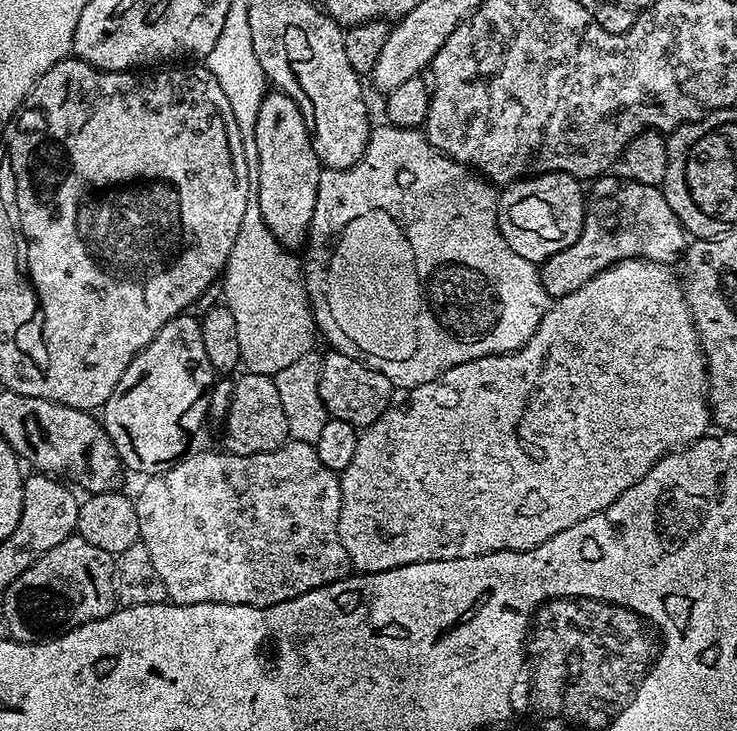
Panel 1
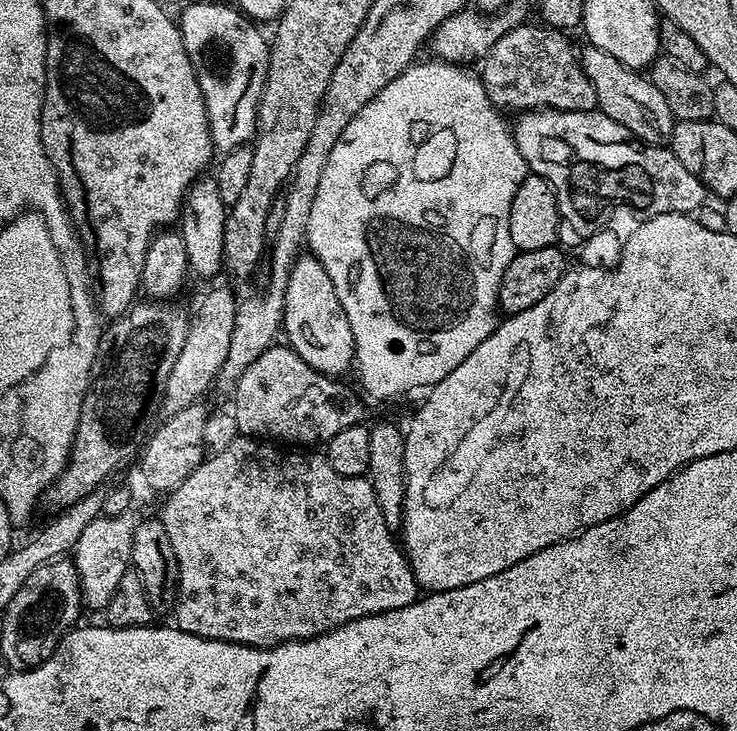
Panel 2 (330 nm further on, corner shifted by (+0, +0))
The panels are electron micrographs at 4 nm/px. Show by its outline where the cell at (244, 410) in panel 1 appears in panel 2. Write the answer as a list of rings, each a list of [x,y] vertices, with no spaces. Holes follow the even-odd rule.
[[[197,402],[186,406],[147,437],[148,445],[140,456],[140,476],[159,494],[171,492],[205,459],[204,423],[208,420],[208,412],[202,405]]]

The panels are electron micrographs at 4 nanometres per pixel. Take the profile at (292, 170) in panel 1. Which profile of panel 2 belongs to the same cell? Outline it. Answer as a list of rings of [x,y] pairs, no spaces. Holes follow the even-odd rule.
[[[311,254],[297,255],[288,269],[282,332],[288,335],[287,343],[304,362],[328,377],[343,377],[343,372],[353,367],[356,333],[344,317],[344,307],[330,274]]]

